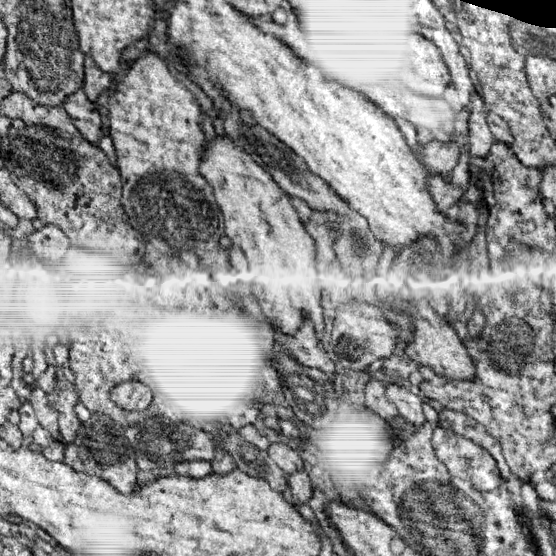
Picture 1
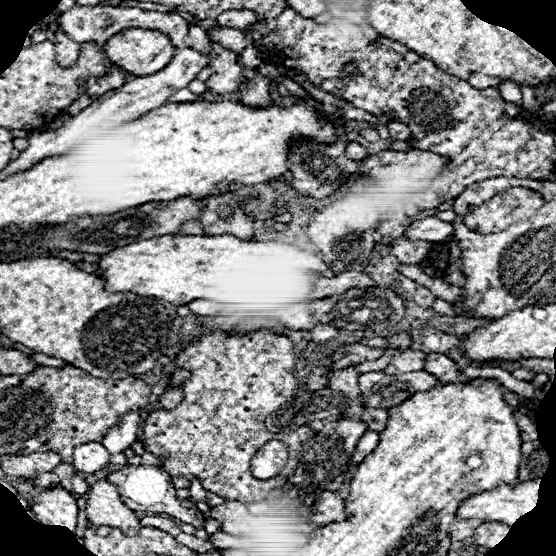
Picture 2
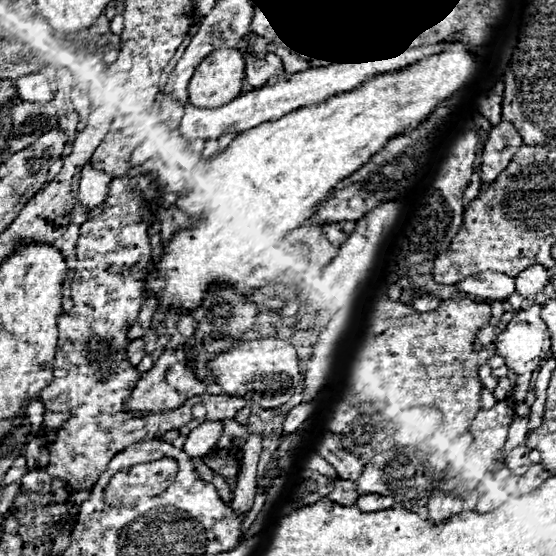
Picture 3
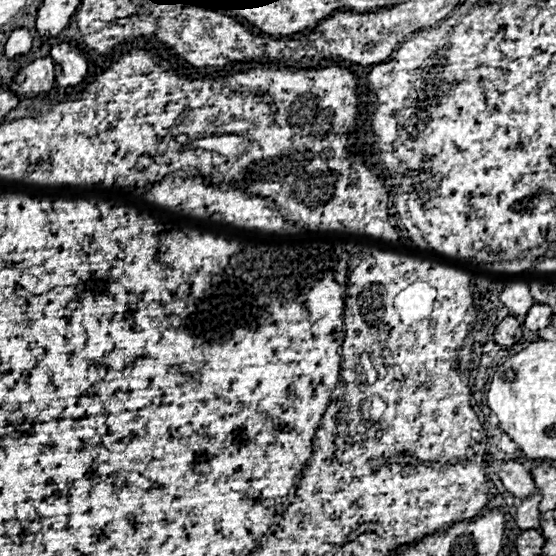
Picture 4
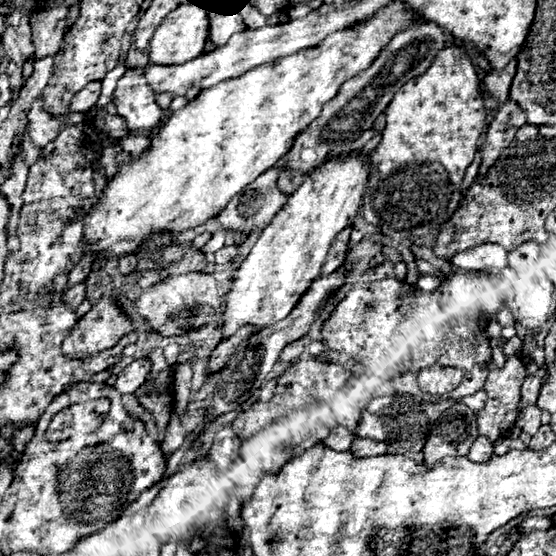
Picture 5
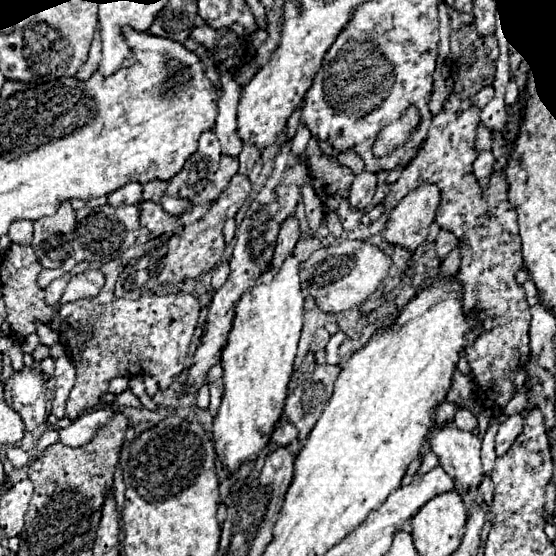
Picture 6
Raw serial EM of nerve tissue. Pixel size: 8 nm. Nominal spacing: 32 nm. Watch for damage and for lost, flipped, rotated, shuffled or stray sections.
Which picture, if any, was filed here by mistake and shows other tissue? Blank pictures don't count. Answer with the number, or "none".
4

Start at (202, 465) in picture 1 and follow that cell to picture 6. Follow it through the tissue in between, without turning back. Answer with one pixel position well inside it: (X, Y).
(131, 192)

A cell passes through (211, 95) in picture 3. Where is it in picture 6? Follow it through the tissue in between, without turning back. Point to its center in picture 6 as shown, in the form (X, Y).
(438, 527)

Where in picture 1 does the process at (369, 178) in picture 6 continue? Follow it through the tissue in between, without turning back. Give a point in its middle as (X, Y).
(408, 404)

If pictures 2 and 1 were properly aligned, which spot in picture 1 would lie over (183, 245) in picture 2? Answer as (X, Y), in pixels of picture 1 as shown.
(280, 208)

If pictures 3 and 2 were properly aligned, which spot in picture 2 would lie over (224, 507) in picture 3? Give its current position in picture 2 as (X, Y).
(473, 286)

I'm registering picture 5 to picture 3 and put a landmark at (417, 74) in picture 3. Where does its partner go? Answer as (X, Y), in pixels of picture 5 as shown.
(364, 24)

